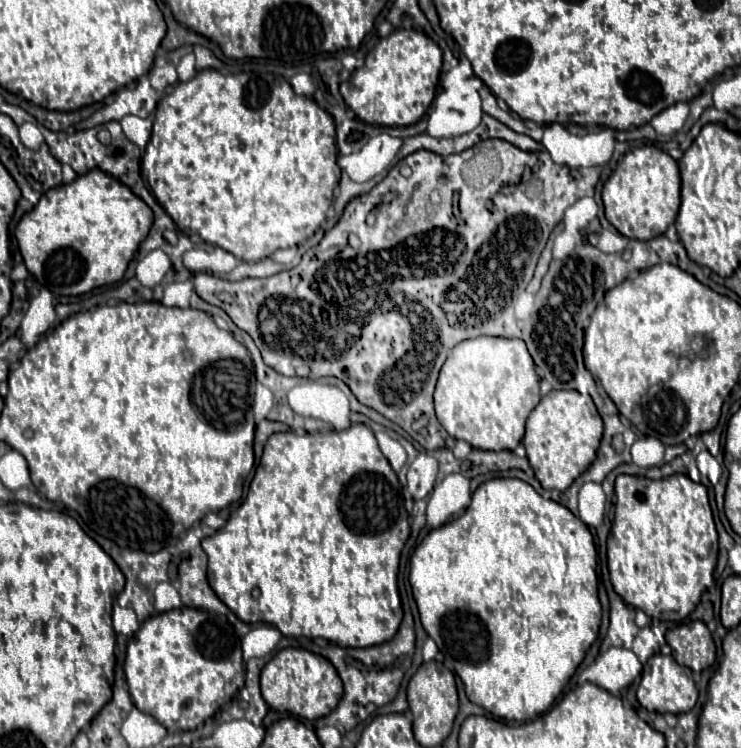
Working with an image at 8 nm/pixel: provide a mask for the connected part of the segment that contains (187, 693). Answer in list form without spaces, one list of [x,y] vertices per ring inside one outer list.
[[[179,607],[145,619],[139,631],[129,639],[123,671],[133,703],[139,711],[153,715],[167,731],[195,729],[205,719],[215,715],[221,705],[230,702],[233,699],[231,697],[245,685],[239,637],[229,621],[213,615],[215,613],[195,607]]]

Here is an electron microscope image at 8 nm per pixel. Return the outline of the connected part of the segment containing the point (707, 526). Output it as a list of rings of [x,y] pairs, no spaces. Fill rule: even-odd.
[[[681,473],[659,481],[619,475],[615,479],[615,497],[615,519],[607,539],[609,575],[615,591],[623,597],[625,603],[645,611],[651,619],[683,621],[700,602],[703,592],[714,584],[718,533],[715,531],[705,485],[691,481]]]

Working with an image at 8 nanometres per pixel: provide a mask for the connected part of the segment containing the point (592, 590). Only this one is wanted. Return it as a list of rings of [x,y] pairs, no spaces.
[[[497,477],[497,479],[489,479],[489,481],[481,483],[475,489],[473,501],[461,517],[433,529],[417,545],[417,549],[411,557],[409,583],[413,589],[413,597],[415,597],[417,609],[419,609],[423,629],[437,643],[439,651],[443,653],[445,667],[449,667],[451,671],[455,671],[461,677],[469,701],[483,707],[485,711],[493,713],[499,719],[527,721],[527,719],[539,717],[553,705],[553,701],[559,697],[559,693],[563,691],[563,687],[567,685],[567,681],[571,679],[571,675],[575,673],[579,663],[583,661],[587,649],[597,639],[599,625],[601,625],[601,603],[597,597],[595,569],[597,569],[595,541],[593,541],[589,527],[585,527],[585,523],[581,523],[567,507],[563,507],[551,499],[543,499],[529,483],[525,483],[521,479]]]

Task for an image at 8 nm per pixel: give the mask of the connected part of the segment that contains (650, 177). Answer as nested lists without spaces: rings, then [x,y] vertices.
[[[659,147],[627,151],[613,175],[603,185],[603,205],[609,223],[625,237],[653,239],[675,221],[681,203],[681,177],[675,159]]]

